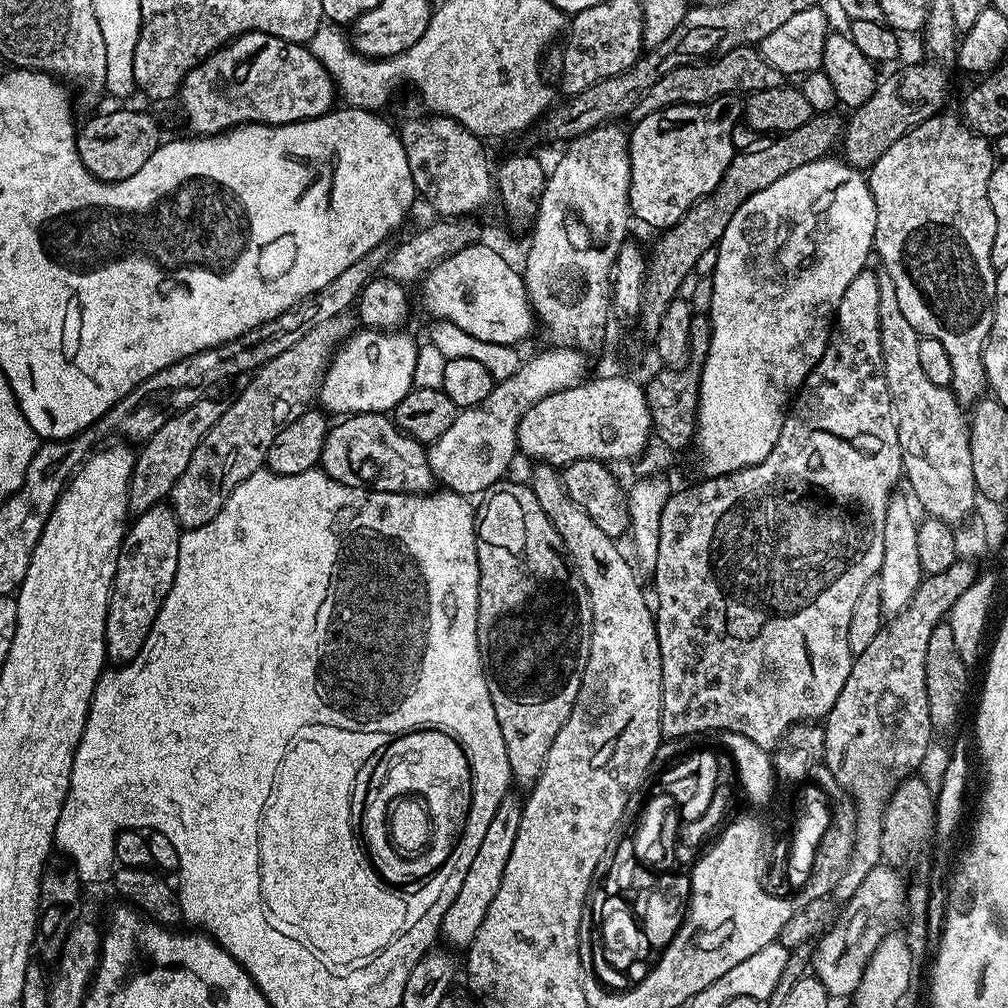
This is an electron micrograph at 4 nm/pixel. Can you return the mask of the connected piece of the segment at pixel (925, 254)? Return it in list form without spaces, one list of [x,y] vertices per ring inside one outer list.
[[[948,110],[941,111],[939,115],[932,116],[926,122],[914,126],[914,130],[907,132],[878,162],[874,162],[871,168],[867,169],[866,175],[868,185],[874,198],[876,207],[876,239],[874,241],[874,252],[882,263],[882,270],[890,274],[890,282],[894,282],[894,294],[898,294],[898,306],[902,309],[902,314],[906,314],[906,322],[914,326],[914,330],[921,336],[938,338],[942,342],[946,354],[950,354],[950,367],[954,370],[954,378],[951,382],[951,389],[956,395],[956,401],[962,406],[975,405],[976,401],[985,395],[988,388],[988,379],[984,369],[984,342],[990,334],[992,325],[992,297],[996,294],[996,274],[997,268],[993,266],[990,258],[990,250],[994,242],[994,210],[990,210],[990,198],[988,197],[988,183],[990,174],[994,167],[994,148],[989,137],[979,136],[973,132],[959,115],[951,116]]]

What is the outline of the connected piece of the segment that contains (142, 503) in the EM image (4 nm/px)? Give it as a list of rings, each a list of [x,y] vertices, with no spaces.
[[[202,398],[194,402],[186,410],[174,414],[166,426],[161,426],[149,440],[143,441],[142,447],[136,452],[136,461],[132,467],[132,477],[128,487],[128,511],[139,514],[150,510],[156,504],[163,504],[171,497],[178,478],[182,478],[182,470],[190,462],[194,450],[198,450],[198,442],[206,438],[206,434],[222,418],[226,407],[225,401]]]

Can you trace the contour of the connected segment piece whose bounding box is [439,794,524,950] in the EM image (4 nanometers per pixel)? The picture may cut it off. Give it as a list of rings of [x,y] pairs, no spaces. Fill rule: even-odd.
[[[509,794],[502,798],[498,814],[494,814],[494,819],[490,821],[490,827],[482,838],[482,846],[478,846],[478,854],[475,855],[474,862],[463,879],[462,890],[442,918],[439,935],[446,943],[453,944],[448,945],[453,949],[464,950],[474,942],[474,934],[478,934],[478,926],[482,926],[482,918],[486,918],[486,910],[490,902],[494,902],[494,894],[498,894],[502,870],[506,870],[506,862],[510,862],[510,850],[514,850],[514,838],[518,838],[518,822],[523,809],[521,797]]]

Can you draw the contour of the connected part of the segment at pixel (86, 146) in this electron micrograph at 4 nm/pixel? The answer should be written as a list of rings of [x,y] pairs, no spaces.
[[[120,108],[117,112],[104,112],[88,121],[84,126],[79,127],[76,133],[76,149],[78,158],[82,158],[82,166],[90,170],[90,174],[98,180],[125,180],[130,174],[138,174],[142,166],[146,166],[146,158],[154,154],[154,150],[162,143],[160,128],[156,120],[148,112],[135,112],[132,108]]]

